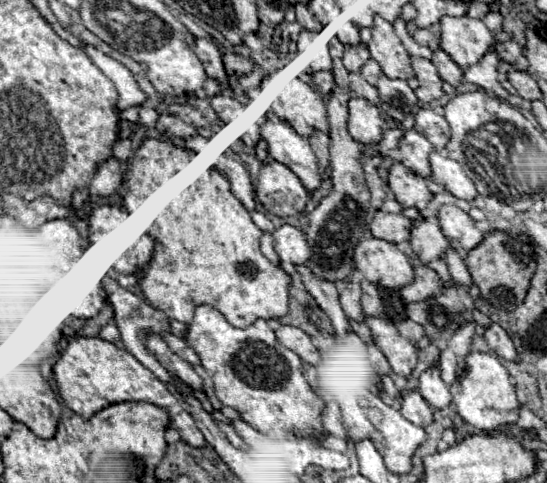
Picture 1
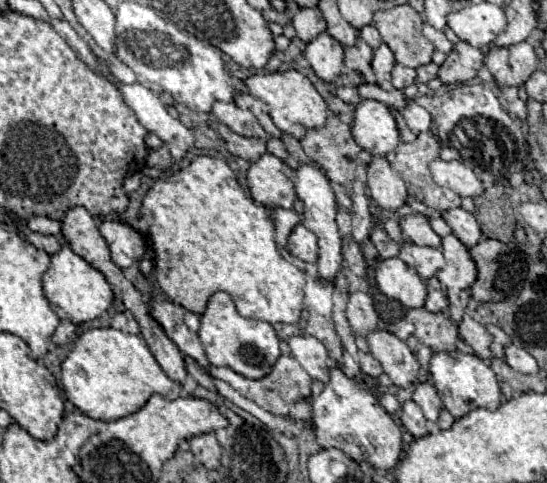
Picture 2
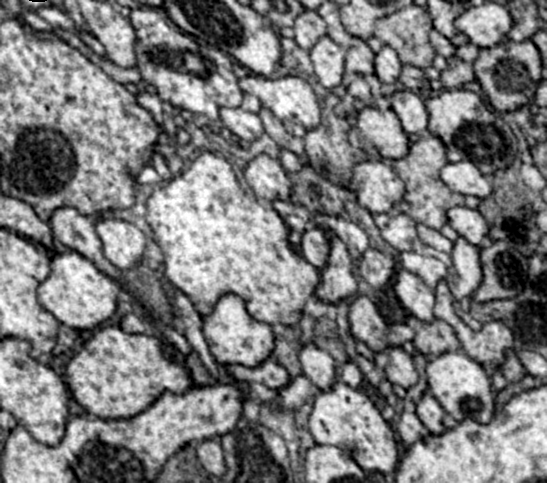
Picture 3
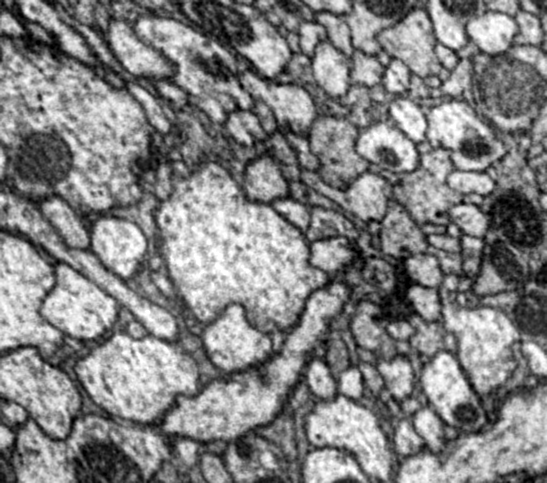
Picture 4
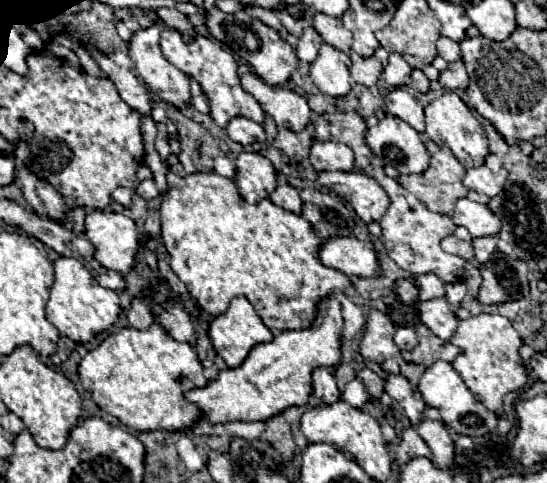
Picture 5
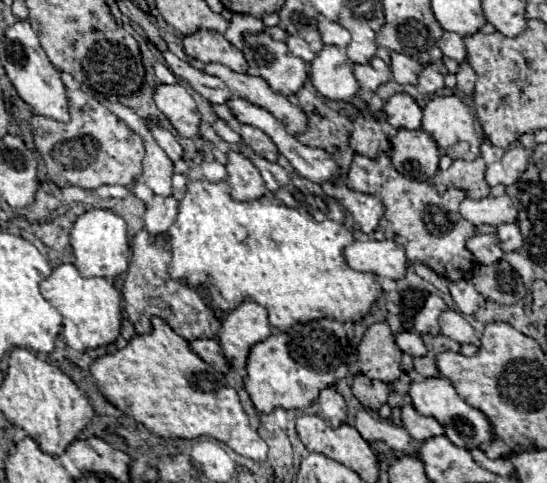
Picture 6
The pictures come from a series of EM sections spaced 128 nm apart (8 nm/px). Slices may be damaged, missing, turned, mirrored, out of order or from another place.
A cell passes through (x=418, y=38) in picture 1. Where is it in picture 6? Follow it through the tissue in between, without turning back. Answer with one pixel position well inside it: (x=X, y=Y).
(x=452, y=44)

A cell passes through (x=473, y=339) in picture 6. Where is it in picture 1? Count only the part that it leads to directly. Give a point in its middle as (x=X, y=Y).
(x=379, y=260)

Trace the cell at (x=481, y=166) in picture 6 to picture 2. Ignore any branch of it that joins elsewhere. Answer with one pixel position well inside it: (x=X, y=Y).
(x=412, y=162)

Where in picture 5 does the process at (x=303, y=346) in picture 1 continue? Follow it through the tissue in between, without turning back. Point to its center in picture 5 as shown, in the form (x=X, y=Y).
(x=325, y=386)

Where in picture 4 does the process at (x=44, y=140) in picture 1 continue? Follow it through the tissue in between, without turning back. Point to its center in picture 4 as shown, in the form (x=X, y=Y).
(x=68, y=134)

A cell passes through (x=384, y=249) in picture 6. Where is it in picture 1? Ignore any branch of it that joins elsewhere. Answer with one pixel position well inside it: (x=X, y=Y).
(x=289, y=244)

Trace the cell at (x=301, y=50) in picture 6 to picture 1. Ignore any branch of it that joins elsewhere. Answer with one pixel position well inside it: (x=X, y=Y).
(x=304, y=17)

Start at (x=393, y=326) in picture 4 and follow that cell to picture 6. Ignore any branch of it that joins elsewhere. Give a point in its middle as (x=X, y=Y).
(x=407, y=340)

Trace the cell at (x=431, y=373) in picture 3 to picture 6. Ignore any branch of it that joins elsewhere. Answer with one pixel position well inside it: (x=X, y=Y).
(x=468, y=428)

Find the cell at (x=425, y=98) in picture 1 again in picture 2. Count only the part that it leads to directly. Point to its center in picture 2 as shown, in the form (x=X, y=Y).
(x=427, y=73)

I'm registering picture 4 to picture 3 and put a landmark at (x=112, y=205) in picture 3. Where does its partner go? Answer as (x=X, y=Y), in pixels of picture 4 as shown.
(x=114, y=206)

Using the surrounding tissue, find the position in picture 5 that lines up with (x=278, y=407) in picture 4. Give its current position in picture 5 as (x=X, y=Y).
(x=279, y=400)

